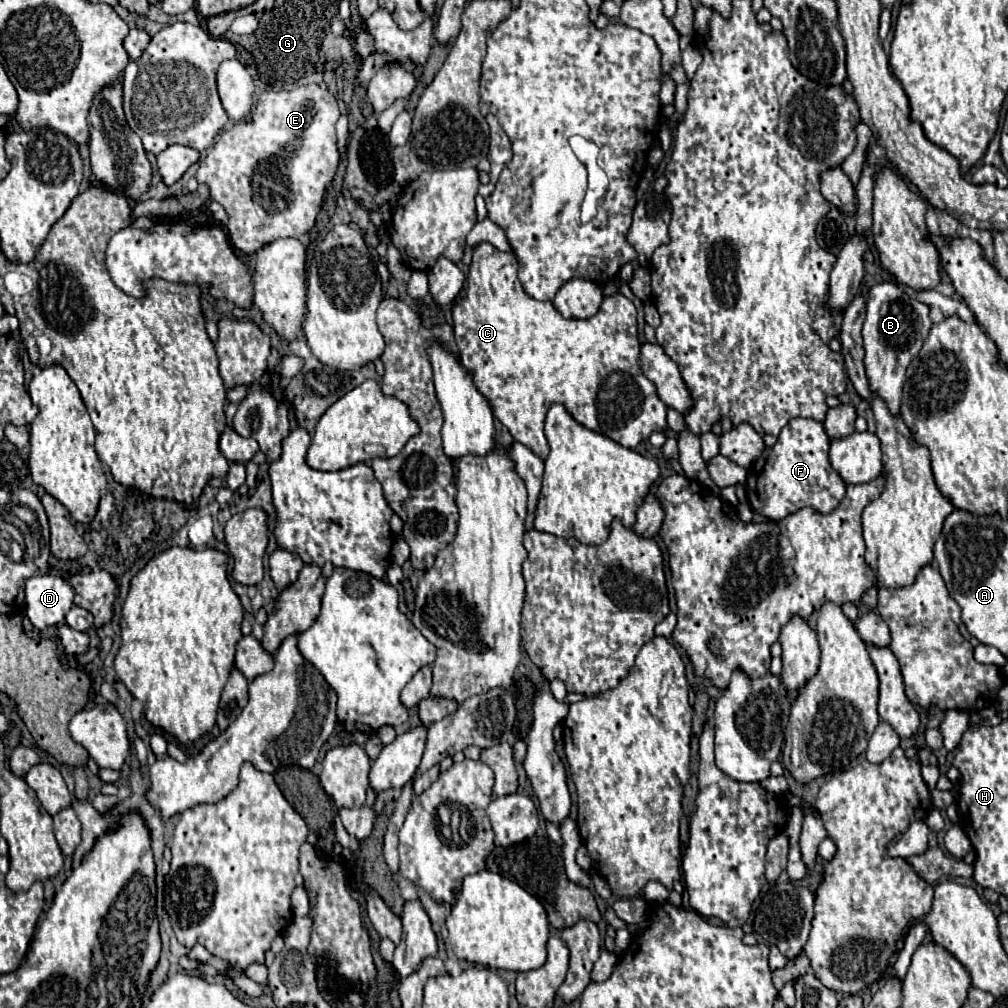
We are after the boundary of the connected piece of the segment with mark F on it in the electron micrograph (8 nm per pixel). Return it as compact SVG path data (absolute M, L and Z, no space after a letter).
M797 417L791 419L779 433L777 443L765 449L763 455L749 467L747 499L755 513L771 521L779 521L801 507L811 507L819 513L831 513L845 497L845 483L829 463L829 437L822 422Z

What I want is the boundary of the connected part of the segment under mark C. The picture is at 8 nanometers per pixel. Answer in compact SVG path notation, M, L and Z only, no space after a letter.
M481 243L473 251L473 263L467 275L467 297L453 305L453 329L461 363L473 375L473 383L481 395L491 403L493 415L511 431L515 441L523 443L541 459L549 455L543 421L551 403L561 403L577 423L629 449L649 439L653 431L667 427L667 407L661 403L653 383L639 369L635 305L621 293L607 297L589 319L565 319L553 303L535 301L525 293L517 279L513 253L503 253L489 243Z

